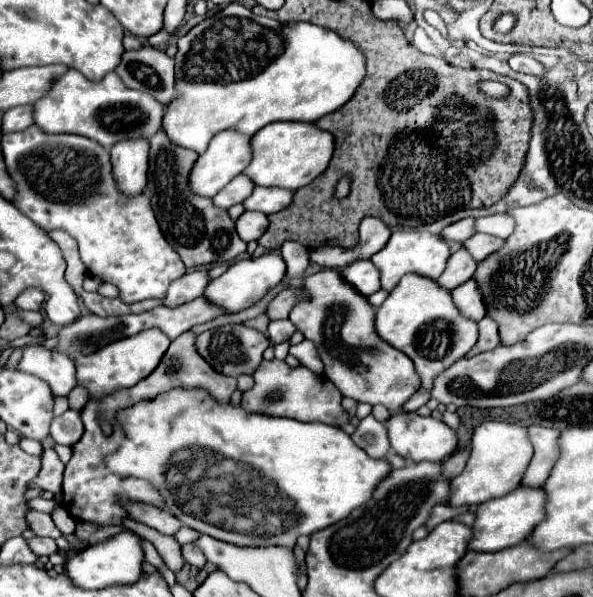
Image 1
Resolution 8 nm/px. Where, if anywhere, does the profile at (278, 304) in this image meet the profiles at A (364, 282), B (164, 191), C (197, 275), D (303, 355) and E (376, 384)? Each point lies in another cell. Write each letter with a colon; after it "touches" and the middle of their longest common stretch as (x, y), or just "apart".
A: apart
B: apart
C: apart
D: apart
E: touches (299, 302)

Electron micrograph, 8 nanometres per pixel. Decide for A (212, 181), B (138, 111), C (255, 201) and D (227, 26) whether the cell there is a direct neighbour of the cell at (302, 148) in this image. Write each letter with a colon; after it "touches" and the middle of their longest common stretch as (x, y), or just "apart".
A: touches (252, 155)
B: apart
C: touches (277, 186)
D: touches (282, 121)

